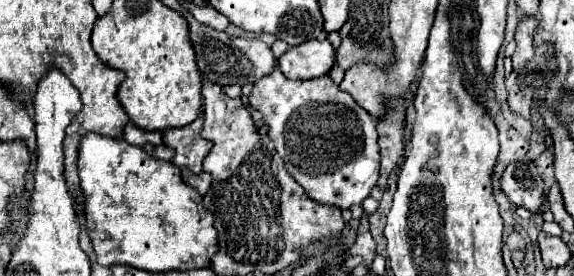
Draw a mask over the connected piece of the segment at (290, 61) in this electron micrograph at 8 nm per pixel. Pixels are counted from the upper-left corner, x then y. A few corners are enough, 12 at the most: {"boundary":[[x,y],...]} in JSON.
{"boundary":[[326,39],[290,47],[280,71],[290,79],[316,79],[334,63]]}

